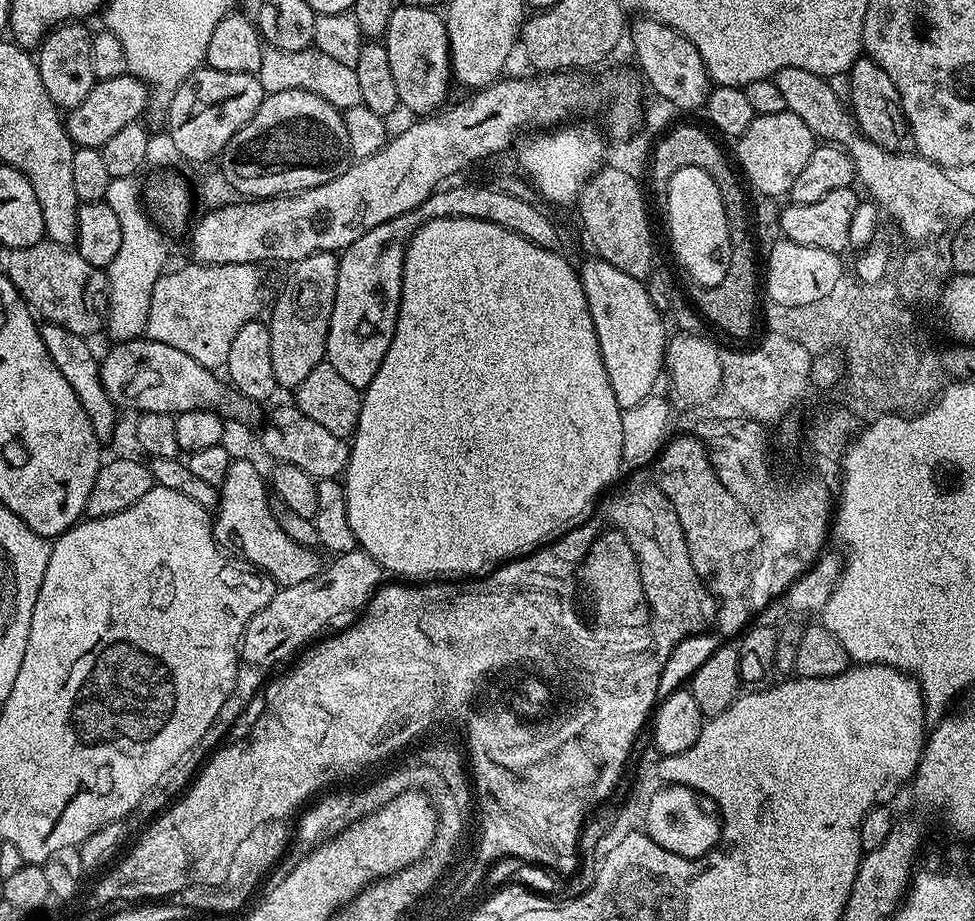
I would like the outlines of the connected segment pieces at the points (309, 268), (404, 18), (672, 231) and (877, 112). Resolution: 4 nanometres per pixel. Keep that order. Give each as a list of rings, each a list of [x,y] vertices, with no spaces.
[[[315,252],[299,261],[288,276],[284,289],[276,296],[272,317],[267,317],[270,358],[274,362],[277,389],[295,390],[314,366],[325,363],[330,314],[334,314],[334,294],[338,286],[337,253]]]
[[[397,3],[390,14],[382,43],[386,54],[390,54],[390,70],[394,73],[400,103],[418,114],[435,113],[445,103],[443,100],[448,96],[450,85],[448,31],[443,15],[436,8]]]
[[[682,166],[668,180],[664,200],[668,203],[668,240],[676,260],[688,271],[693,285],[713,288],[726,278],[732,253],[730,230],[726,222],[726,210],[722,206],[722,194],[714,186],[714,178],[698,166]]]
[[[864,54],[854,61],[852,69],[846,73],[847,80],[848,88],[852,91],[850,111],[860,133],[870,142],[885,148],[887,152],[911,153],[914,148],[912,131],[904,117],[898,90],[894,82],[890,82],[890,74],[886,74],[886,70],[882,70],[882,66],[878,66],[878,62],[874,62],[871,56]]]

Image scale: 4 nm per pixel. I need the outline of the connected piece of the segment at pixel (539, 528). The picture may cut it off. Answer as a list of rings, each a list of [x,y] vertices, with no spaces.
[[[439,216],[433,220],[426,220],[416,233],[408,239],[408,246],[404,249],[404,265],[402,266],[402,294],[400,295],[400,309],[396,319],[394,338],[390,342],[390,350],[386,350],[386,358],[382,358],[382,366],[378,374],[370,382],[370,386],[363,389],[360,402],[360,417],[356,431],[350,437],[348,450],[348,464],[342,473],[344,497],[346,498],[346,514],[350,522],[350,530],[354,530],[357,545],[378,562],[385,573],[396,578],[432,578],[428,576],[452,576],[448,578],[476,578],[481,574],[492,572],[497,566],[531,553],[541,545],[547,544],[553,538],[560,536],[573,522],[579,521],[585,515],[588,507],[595,505],[601,499],[605,490],[611,489],[617,483],[616,475],[622,469],[622,409],[618,406],[618,398],[614,398],[614,389],[610,387],[610,378],[606,374],[606,366],[602,362],[602,350],[598,346],[598,334],[594,330],[594,318],[590,318],[590,306],[586,302],[586,294],[582,290],[580,273],[566,257],[560,256],[559,251],[543,249],[542,246],[528,241],[525,237],[503,228],[495,219],[480,220],[476,216]]]

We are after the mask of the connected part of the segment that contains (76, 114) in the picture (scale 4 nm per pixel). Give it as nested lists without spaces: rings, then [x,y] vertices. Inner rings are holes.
[[[125,74],[109,80],[97,80],[84,101],[67,113],[68,137],[73,145],[100,149],[117,130],[122,130],[122,126],[137,123],[147,108],[150,108],[150,89],[136,76]]]

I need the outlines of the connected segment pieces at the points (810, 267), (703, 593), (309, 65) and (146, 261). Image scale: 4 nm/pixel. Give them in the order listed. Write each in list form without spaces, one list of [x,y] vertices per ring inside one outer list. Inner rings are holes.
[[[783,238],[768,252],[768,273],[763,273],[762,284],[768,287],[767,299],[782,306],[809,305],[823,298],[846,273],[840,265],[841,257],[830,250],[818,250],[818,246],[798,246]]]
[[[652,478],[632,480],[625,488],[619,488],[608,494],[613,496],[605,495],[598,508],[605,521],[612,520],[613,529],[624,533],[626,542],[637,556],[642,590],[651,612],[650,625],[656,632],[684,632],[688,638],[695,637],[703,628],[711,629],[716,624],[718,600],[694,568],[688,549],[689,533],[684,530],[652,532],[655,524],[675,517],[677,510]]]
[[[271,46],[265,47],[258,75],[265,93],[301,88],[326,98],[326,102],[341,110],[362,104],[362,90],[358,86],[358,74],[355,68],[322,54],[315,46],[297,52],[283,52]]]
[[[131,176],[126,178],[118,178],[110,182],[110,186],[106,190],[103,203],[110,206],[110,210],[114,210],[114,214],[118,214],[118,222],[122,226],[122,247],[118,249],[118,254],[114,257],[114,262],[110,262],[110,266],[106,270],[108,277],[108,315],[106,317],[106,332],[113,337],[113,341],[122,340],[139,340],[145,335],[144,327],[148,321],[150,314],[150,298],[154,294],[154,286],[158,282],[158,278],[165,275],[166,267],[164,263],[168,260],[168,244],[165,233],[156,227],[156,223],[152,221],[142,203],[142,188],[137,181]]]

